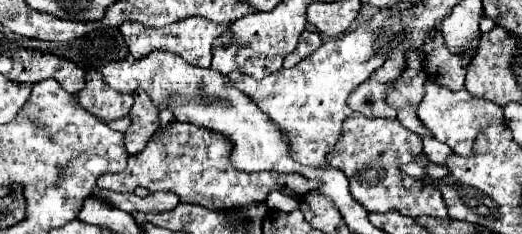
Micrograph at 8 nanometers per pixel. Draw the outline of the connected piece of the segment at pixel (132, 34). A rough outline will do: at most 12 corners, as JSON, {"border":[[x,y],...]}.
{"border":[[187,18],[167,28],[127,22],[129,56],[167,50],[209,68],[213,40],[229,24]]}

